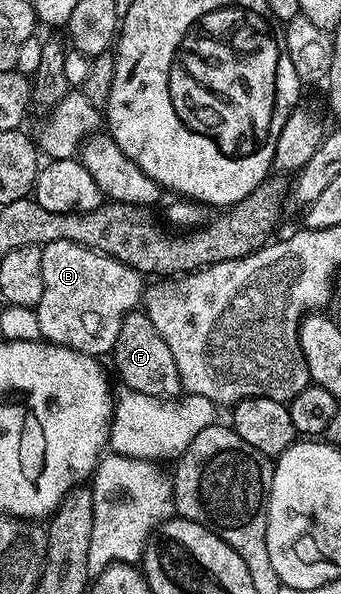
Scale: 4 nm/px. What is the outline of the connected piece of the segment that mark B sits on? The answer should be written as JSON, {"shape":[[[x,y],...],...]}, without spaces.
{"shape":[[[50,241],[40,247],[40,252],[42,301],[34,308],[40,339],[86,355],[107,356],[124,318],[141,306],[145,276],[114,257],[74,241]]]}

